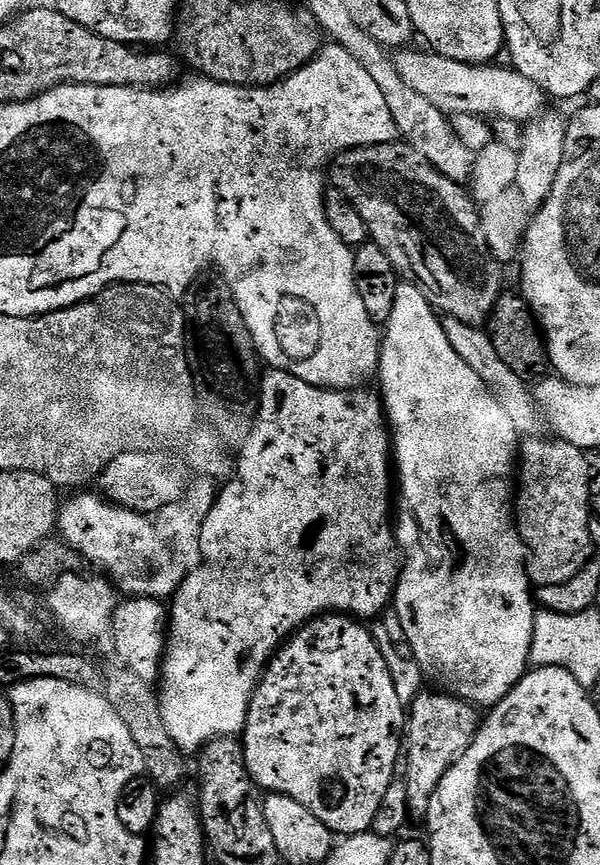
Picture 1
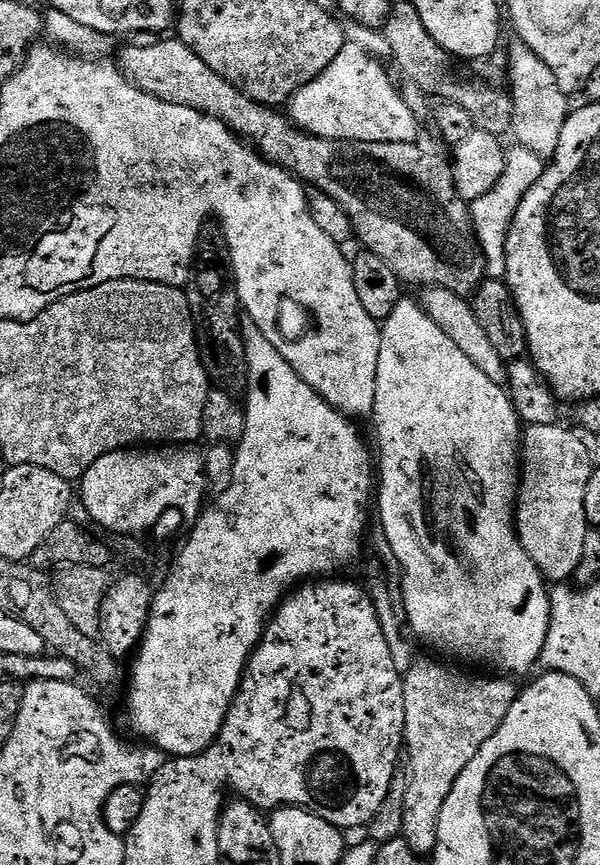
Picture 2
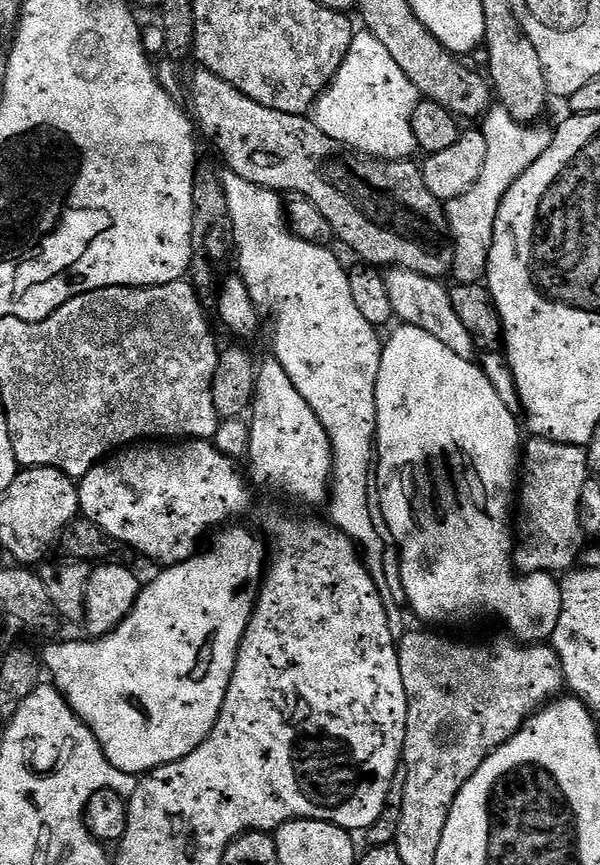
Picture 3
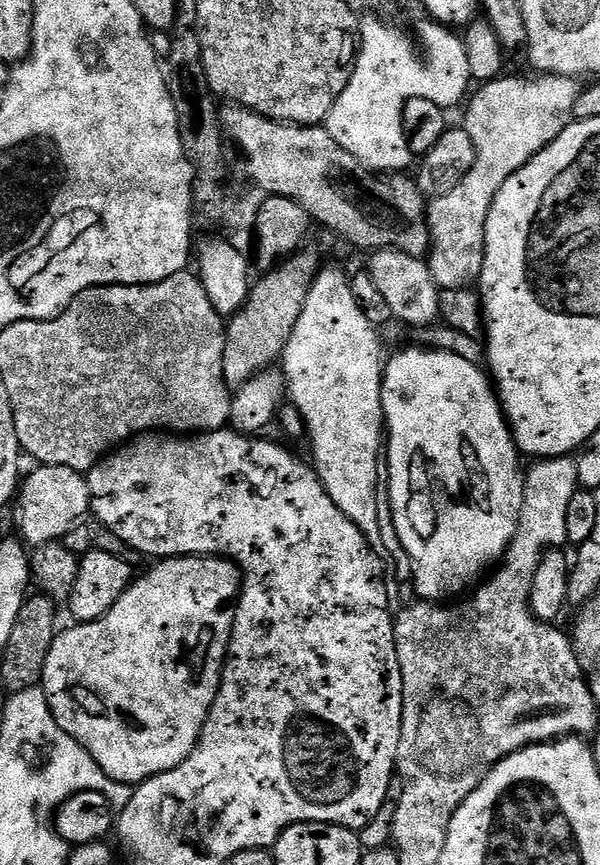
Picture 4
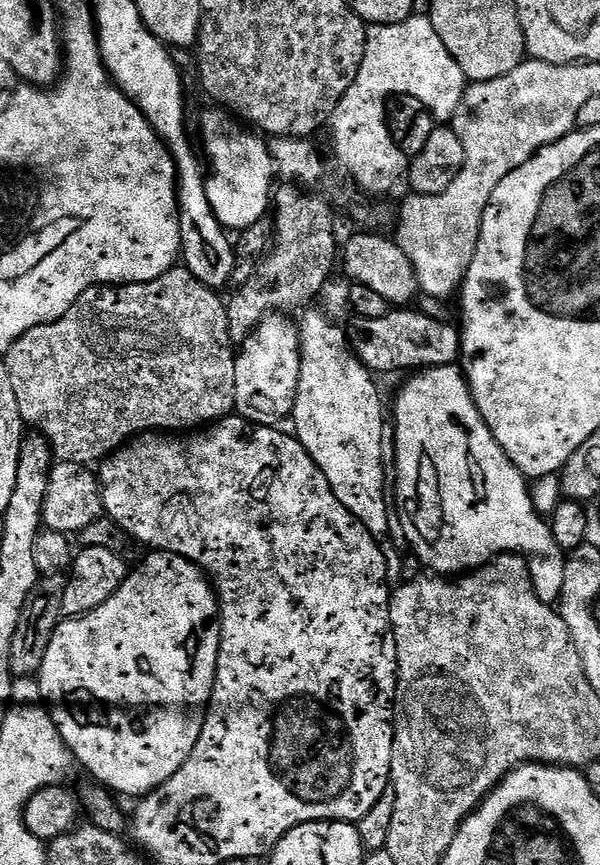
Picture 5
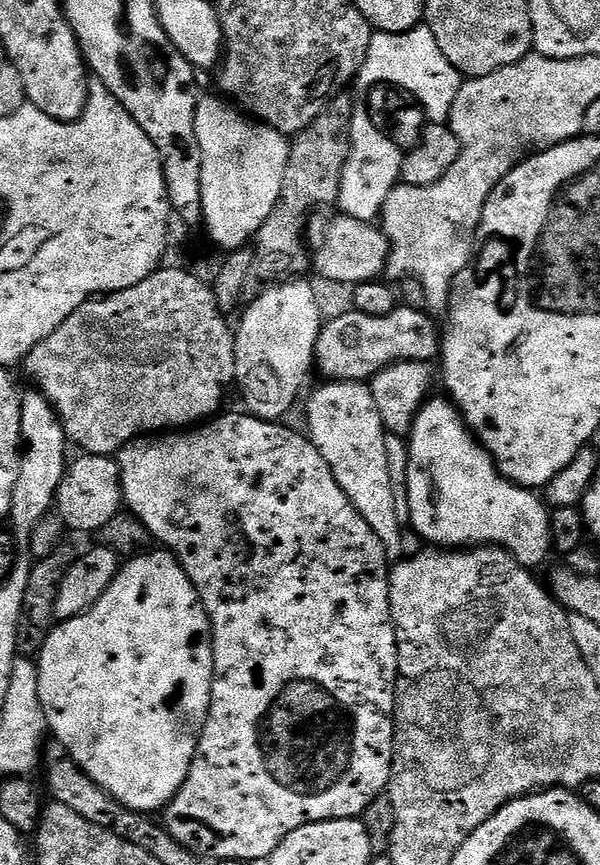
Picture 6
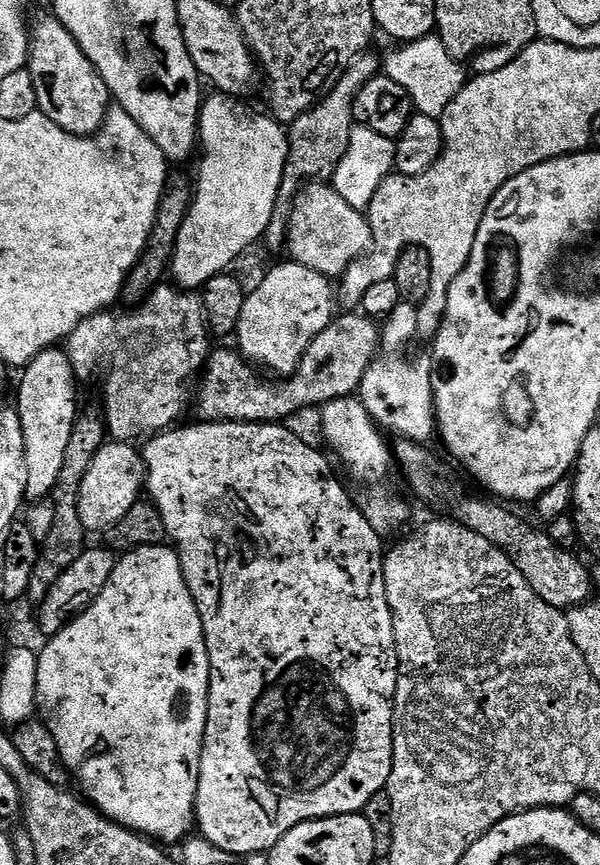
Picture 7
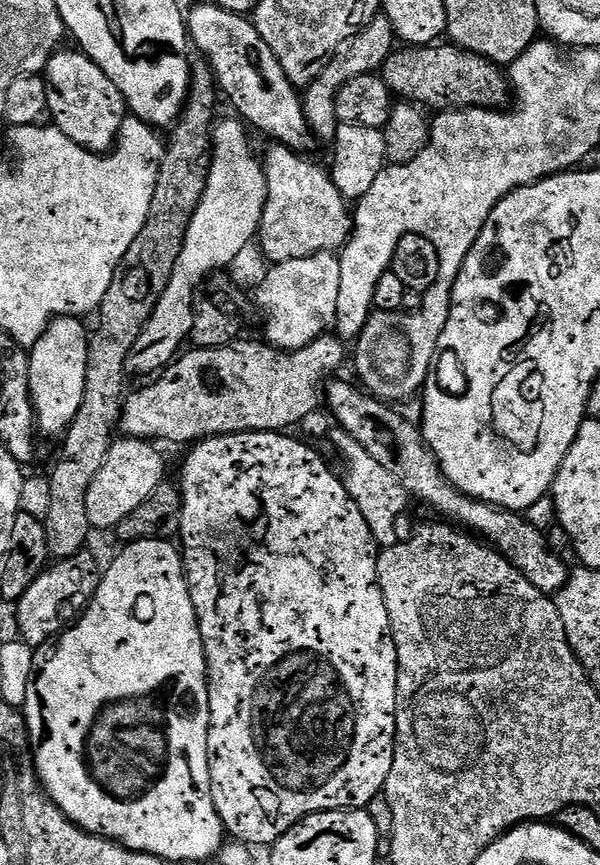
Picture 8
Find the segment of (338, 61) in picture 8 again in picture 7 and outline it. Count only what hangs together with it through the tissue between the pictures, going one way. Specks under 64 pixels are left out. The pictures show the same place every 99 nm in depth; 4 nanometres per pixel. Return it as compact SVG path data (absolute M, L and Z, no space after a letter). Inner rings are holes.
M369 50L362 53L361 56L356 56L354 62L350 62L350 66L346 66L346 70L342 74L342 78L338 78L338 82L334 82L334 90L330 90L330 94L326 94L323 98L318 101L318 103L312 107L310 110L306 110L306 114L302 114L293 124L287 125L286 131L288 133L288 165L284 167L284 181L280 187L280 196L276 199L276 209L274 214L270 218L270 226L265 230L262 240L263 243L268 243L272 248L283 249L288 242L288 215L292 212L292 201L295 200L296 196L300 193L300 189L304 187L305 184L309 182L328 182L331 181L332 175L338 170L338 162L342 162L342 158L346 155L346 149L350 147L350 134L352 129L356 124L356 119L354 118L354 98L358 98L359 92L362 91L362 86L366 86L366 82L370 82L370 78L381 75L382 72L382 60L378 55L374 54L375 51Z

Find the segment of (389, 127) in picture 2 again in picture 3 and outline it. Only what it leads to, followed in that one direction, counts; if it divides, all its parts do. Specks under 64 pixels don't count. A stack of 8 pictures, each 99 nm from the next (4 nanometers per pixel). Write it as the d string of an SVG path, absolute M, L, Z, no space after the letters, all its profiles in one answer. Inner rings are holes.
M360 30L353 35L352 45L338 70L338 74L328 85L327 90L316 100L314 119L322 134L330 134L337 142L346 145L354 152L376 157L377 160L403 160L417 155L416 139L412 129L414 106L420 104L420 91L402 74L402 69L394 58L390 58L386 46L378 42L367 30Z

